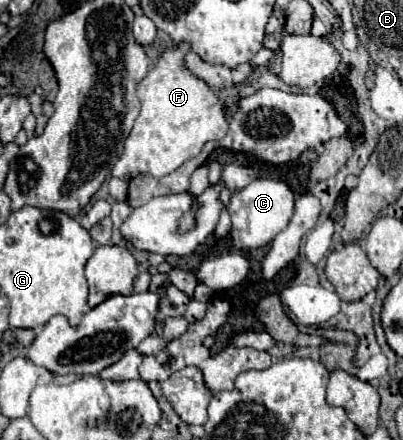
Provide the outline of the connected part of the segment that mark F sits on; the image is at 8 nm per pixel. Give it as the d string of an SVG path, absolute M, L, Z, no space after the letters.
M187 42L161 50L159 62L137 84L141 114L125 140L123 156L113 166L111 174L115 178L131 180L137 174L151 174L155 178L167 176L183 162L195 158L209 138L221 140L227 134L227 106L205 80L197 78L185 66L187 52Z

